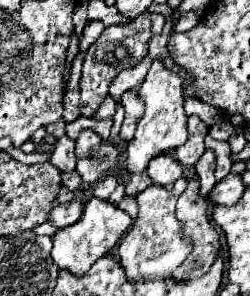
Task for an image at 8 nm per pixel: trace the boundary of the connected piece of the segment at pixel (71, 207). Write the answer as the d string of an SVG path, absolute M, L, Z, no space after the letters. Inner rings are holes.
M81 198L71 200L67 204L59 204L59 206L55 206L51 210L49 222L53 222L57 228L71 226L71 224L75 224L83 216L83 210L85 210L85 202Z

